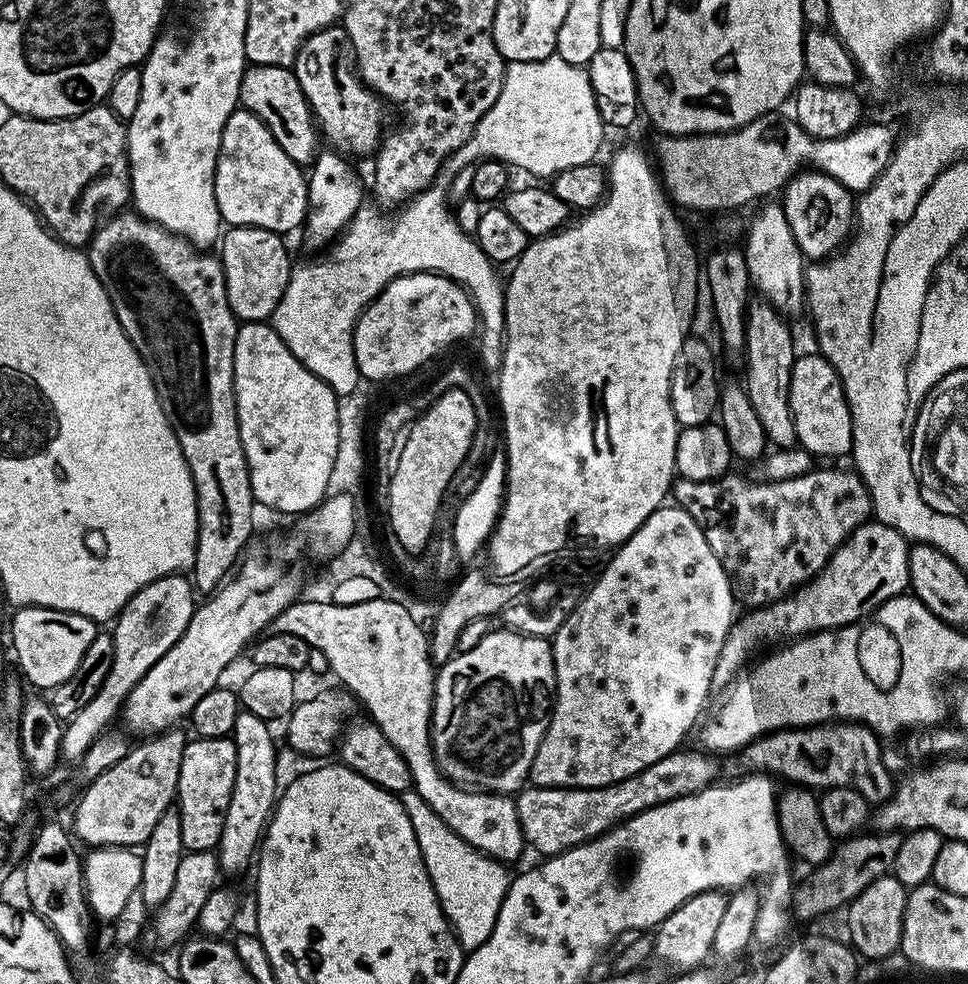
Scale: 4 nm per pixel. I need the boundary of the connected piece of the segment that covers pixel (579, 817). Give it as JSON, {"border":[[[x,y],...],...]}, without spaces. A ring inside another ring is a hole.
{"border":[[[677,750],[670,753],[666,758],[654,762],[646,770],[634,774],[625,780],[619,780],[613,784],[607,784],[601,788],[538,788],[528,786],[515,797],[516,809],[518,810],[518,822],[522,826],[522,834],[529,845],[532,844],[541,853],[541,857],[557,856],[568,848],[584,844],[587,840],[595,840],[604,832],[609,832],[616,825],[636,816],[639,812],[645,812],[647,808],[653,808],[659,804],[665,804],[671,800],[677,800],[683,796],[693,796],[696,792],[707,788],[719,781],[720,764],[715,755],[707,751],[684,752]]]}

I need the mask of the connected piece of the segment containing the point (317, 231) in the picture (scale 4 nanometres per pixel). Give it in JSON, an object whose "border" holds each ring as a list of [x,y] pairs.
{"border":[[[321,151],[311,165],[310,175],[308,176],[308,214],[305,216],[302,225],[305,242],[312,248],[320,248],[316,250],[327,249],[343,233],[344,229],[354,218],[356,211],[365,203],[364,188],[366,192],[366,184],[365,181],[364,184],[360,181],[360,176],[356,173],[355,166],[351,164],[353,161],[345,158],[339,151],[327,151]]]}

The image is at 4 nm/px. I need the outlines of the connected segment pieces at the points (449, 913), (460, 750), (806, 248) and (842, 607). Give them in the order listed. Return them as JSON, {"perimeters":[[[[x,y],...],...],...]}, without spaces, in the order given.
{"perimeters":[[[[414,790],[403,793],[402,803],[410,818],[410,826],[414,826],[414,838],[418,838],[418,850],[422,854],[426,874],[430,874],[430,882],[438,894],[438,902],[442,906],[444,917],[456,934],[456,940],[465,950],[482,946],[494,930],[498,910],[508,893],[510,875],[508,876],[507,870],[504,869],[507,867],[501,861],[493,860],[484,852],[479,852],[477,848],[467,844],[462,838],[458,838],[458,834],[454,834],[454,830],[450,830],[450,826],[446,826],[446,822],[442,822],[442,818],[438,818],[438,814],[434,814],[434,810],[430,810],[430,806],[426,806],[426,802],[422,802],[422,798]]],[[[503,626],[497,628],[497,632],[495,629],[485,634],[482,642],[478,642],[478,646],[474,646],[474,650],[456,652],[452,659],[447,660],[436,672],[436,690],[432,693],[432,749],[442,774],[453,784],[485,792],[516,794],[525,787],[526,781],[529,779],[534,754],[538,754],[538,746],[548,729],[548,717],[552,714],[552,705],[556,694],[556,667],[552,657],[552,645],[545,637],[527,636]]],[[[797,172],[788,187],[783,189],[783,196],[782,207],[786,222],[790,226],[790,234],[794,234],[794,242],[798,242],[800,253],[809,261],[825,259],[853,235],[857,201],[846,186],[842,186],[824,172]]],[[[879,522],[858,526],[858,530],[844,540],[844,545],[830,557],[827,566],[813,580],[800,585],[792,595],[767,604],[765,608],[745,611],[745,616],[733,623],[726,634],[726,642],[722,642],[722,654],[714,666],[713,689],[727,689],[741,675],[742,669],[749,663],[748,655],[759,644],[767,640],[788,642],[814,632],[861,623],[887,600],[901,595],[909,587],[909,547],[906,537],[890,526]]]]}

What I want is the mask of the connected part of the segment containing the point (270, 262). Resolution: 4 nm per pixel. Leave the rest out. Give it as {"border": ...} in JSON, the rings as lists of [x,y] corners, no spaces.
{"border":[[[229,227],[223,233],[218,244],[218,255],[220,264],[224,267],[226,298],[237,321],[267,321],[278,306],[294,267],[294,261],[288,257],[284,240],[281,233],[265,228]]]}

